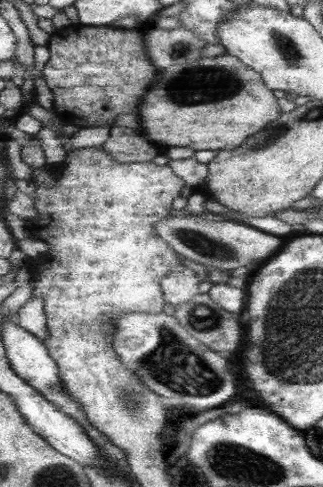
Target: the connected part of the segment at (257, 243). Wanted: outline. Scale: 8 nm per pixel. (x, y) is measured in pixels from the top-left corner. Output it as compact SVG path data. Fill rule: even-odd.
M171 217L156 224L160 234L179 254L204 266L214 266L223 270L233 270L250 264L264 264L280 253L283 240L275 235L265 233L240 221L211 221L201 217Z

